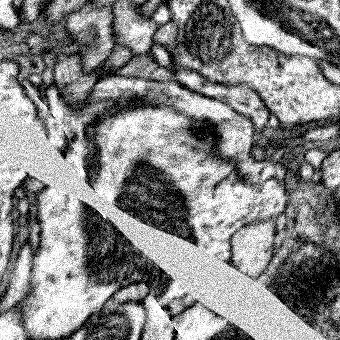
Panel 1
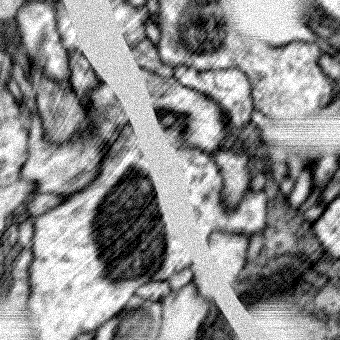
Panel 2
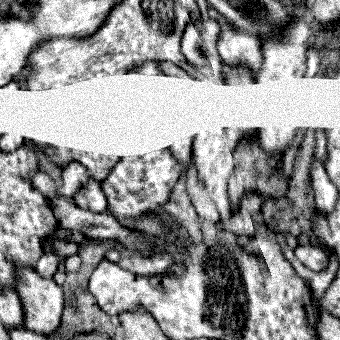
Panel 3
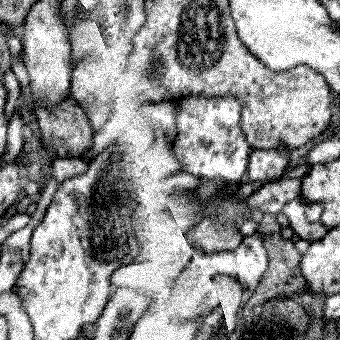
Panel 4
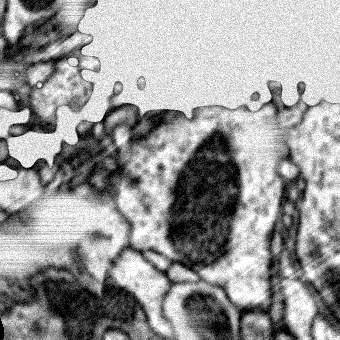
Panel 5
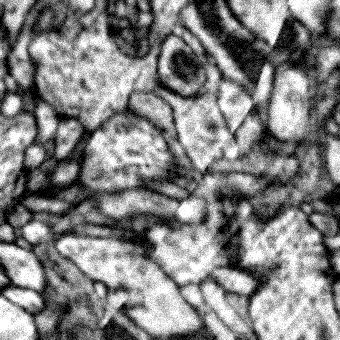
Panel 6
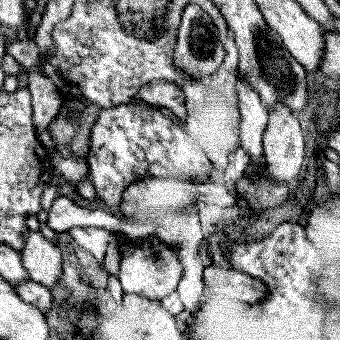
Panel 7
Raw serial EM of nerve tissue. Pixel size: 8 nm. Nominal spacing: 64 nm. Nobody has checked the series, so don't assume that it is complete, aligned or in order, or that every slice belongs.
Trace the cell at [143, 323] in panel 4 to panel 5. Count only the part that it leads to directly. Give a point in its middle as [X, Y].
[131, 271]

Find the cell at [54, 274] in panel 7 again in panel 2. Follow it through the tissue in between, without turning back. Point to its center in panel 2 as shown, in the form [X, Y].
[338, 230]

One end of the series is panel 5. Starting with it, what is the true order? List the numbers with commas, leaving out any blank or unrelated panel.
5, 1, 2, 4, 3, 6, 7

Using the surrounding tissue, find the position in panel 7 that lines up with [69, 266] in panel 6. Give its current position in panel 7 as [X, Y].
[83, 256]

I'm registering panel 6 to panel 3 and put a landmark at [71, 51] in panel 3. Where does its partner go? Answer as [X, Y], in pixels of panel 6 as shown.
[54, 62]

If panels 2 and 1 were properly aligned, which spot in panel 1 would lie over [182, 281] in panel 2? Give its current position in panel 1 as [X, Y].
[183, 308]

